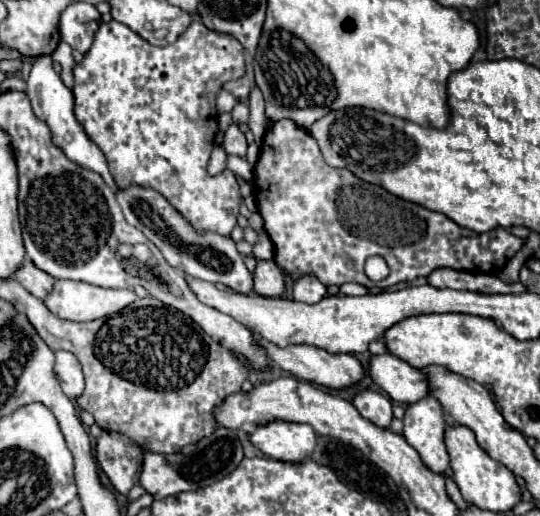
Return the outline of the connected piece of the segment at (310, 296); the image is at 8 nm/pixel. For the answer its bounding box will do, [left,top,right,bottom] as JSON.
[293,274,327,304]

